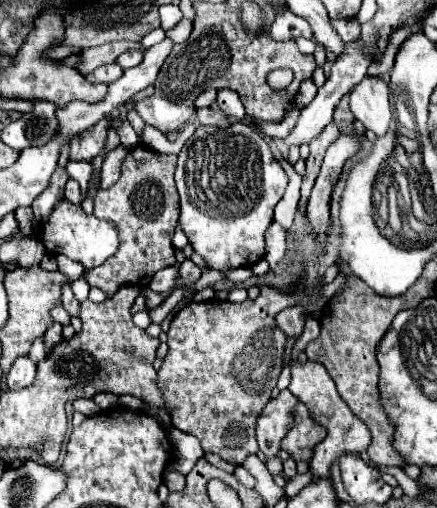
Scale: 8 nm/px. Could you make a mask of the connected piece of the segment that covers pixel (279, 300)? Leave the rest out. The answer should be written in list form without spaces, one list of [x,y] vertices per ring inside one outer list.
[[[302,278],[292,292],[282,292],[270,286],[262,286],[256,300],[244,302],[192,302],[186,304],[174,316],[168,330],[168,356],[158,370],[158,388],[166,400],[166,410],[170,412],[172,424],[184,434],[198,438],[204,452],[218,454],[230,464],[240,466],[250,454],[258,452],[254,424],[262,408],[270,400],[270,392],[276,386],[280,370],[284,366],[284,348],[286,334],[276,328],[276,314],[284,308],[290,308],[302,300],[306,288],[306,278]]]

